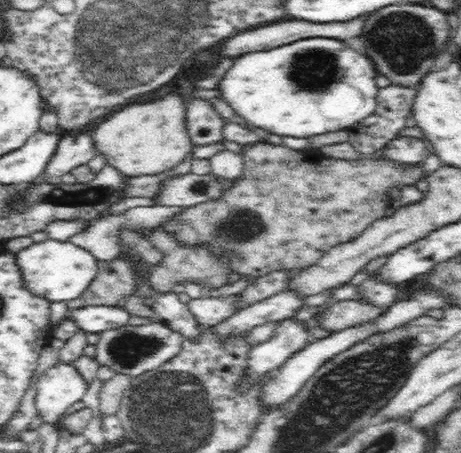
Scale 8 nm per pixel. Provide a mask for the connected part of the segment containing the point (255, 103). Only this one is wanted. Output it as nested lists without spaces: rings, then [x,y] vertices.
[[[306,38],[286,46],[278,46],[264,52],[252,52],[239,56],[226,72],[217,92],[245,122],[256,131],[268,131],[280,136],[310,138],[326,132],[350,129],[356,122],[367,119],[377,107],[376,68],[366,58],[352,50],[346,42],[334,38]]]

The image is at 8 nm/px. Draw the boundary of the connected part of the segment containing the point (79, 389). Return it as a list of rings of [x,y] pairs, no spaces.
[[[59,362],[46,369],[36,384],[35,407],[44,423],[55,425],[70,406],[80,402],[89,383],[73,363]]]

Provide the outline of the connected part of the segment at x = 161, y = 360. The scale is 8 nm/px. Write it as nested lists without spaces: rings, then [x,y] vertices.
[[[162,322],[147,325],[121,326],[114,330],[102,331],[95,344],[95,359],[99,366],[107,366],[115,373],[136,377],[158,367],[162,367],[181,348],[182,336],[169,329]]]

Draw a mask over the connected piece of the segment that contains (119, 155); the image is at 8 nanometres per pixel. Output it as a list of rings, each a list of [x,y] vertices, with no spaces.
[[[178,92],[146,104],[130,104],[114,112],[108,120],[96,126],[92,138],[107,164],[130,177],[170,170],[178,166],[194,147],[190,128],[187,128],[187,104]]]

